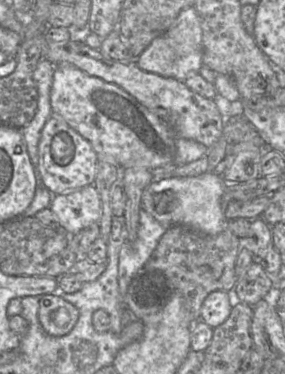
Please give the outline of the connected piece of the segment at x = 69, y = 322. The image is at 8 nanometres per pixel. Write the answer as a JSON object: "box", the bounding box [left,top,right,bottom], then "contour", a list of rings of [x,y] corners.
{"box":[38,294,78,335],"contour":[[[53,294],[39,297],[38,320],[48,335],[67,335],[76,325],[78,318],[78,309],[62,297]]]}

